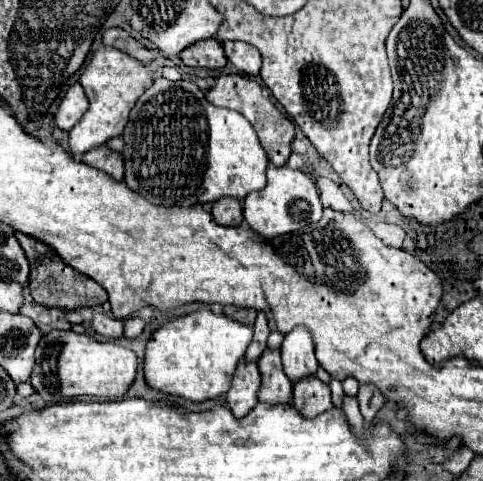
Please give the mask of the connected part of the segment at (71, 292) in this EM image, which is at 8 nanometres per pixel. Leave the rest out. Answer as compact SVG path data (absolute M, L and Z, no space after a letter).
M16 233L18 243L22 245L28 261L30 261L30 295L36 303L46 307L60 307L60 309L78 309L78 307L98 307L108 301L108 295L102 285L98 285L88 275L78 273L70 265L66 265L60 255L46 245L44 241L30 237L26 233Z

